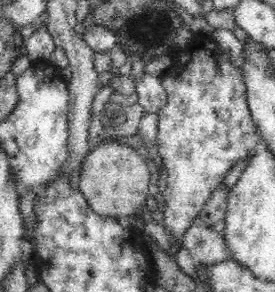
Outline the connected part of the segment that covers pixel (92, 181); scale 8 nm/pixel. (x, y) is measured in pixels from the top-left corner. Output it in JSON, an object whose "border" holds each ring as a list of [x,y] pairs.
{"border":[[[106,139],[83,158],[80,168],[80,193],[92,207],[92,210],[100,216],[123,217],[134,216],[139,208],[144,208],[146,199],[149,195],[150,170],[146,161],[132,147],[122,143],[121,140]]]}

